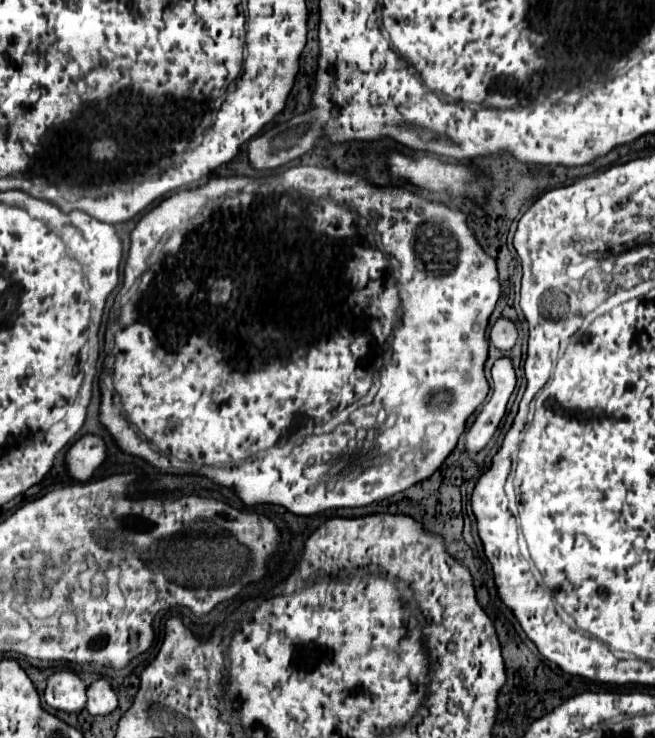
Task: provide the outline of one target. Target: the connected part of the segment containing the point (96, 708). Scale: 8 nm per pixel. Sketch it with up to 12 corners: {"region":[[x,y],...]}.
{"region":[[98,678],[88,688],[86,710],[106,716],[118,708],[108,680]]}

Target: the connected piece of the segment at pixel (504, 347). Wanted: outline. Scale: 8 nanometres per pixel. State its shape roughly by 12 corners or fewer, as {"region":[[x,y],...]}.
{"region":[[498,318],[490,330],[490,344],[502,354],[512,350],[516,326]]}

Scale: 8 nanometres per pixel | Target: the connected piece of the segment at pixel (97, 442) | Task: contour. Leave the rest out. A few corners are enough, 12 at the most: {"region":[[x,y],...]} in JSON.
{"region":[[84,434],[66,454],[72,478],[86,482],[106,458],[106,442]]}

